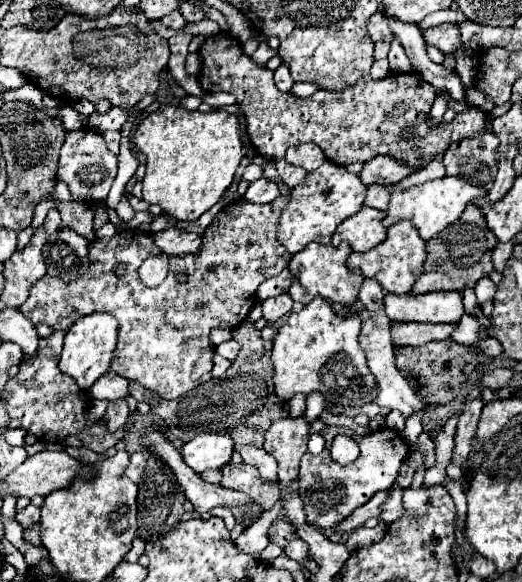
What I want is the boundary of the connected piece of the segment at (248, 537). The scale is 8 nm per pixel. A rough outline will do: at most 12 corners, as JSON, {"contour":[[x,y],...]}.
{"contour":[[288,490],[238,538],[238,550],[258,558],[268,546],[268,528],[284,508]]}

